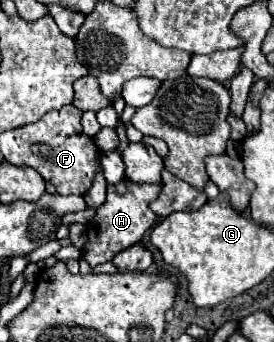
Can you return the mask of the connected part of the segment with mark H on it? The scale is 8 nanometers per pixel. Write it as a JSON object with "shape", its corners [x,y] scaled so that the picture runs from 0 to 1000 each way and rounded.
{"shape":[[[445,523],[416,541],[394,541],[387,553],[387,588],[372,594],[372,605],[350,611],[350,629],[336,646],[321,646],[314,658],[314,716],[299,728],[299,751],[343,781],[387,763],[409,763],[416,746],[431,746],[438,734],[496,716],[526,681],[569,658],[577,629],[562,629],[540,611],[540,594],[562,588],[584,570],[584,541],[562,535],[474,535],[467,523]]]}

